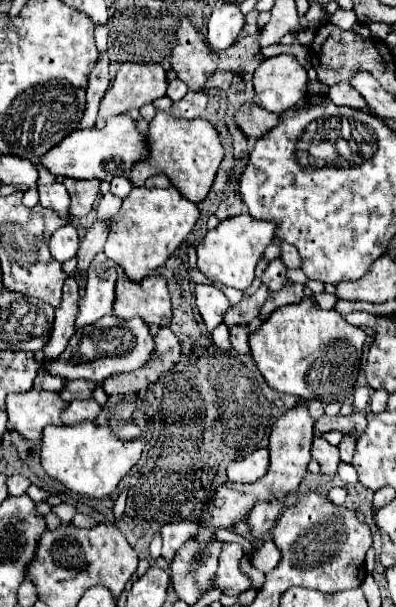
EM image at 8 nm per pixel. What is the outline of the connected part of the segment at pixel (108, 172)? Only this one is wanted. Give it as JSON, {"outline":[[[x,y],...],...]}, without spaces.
{"outline":[[[113,116],[105,124],[105,128],[87,128],[87,130],[75,130],[61,144],[55,144],[45,156],[39,158],[39,162],[53,174],[53,176],[69,176],[77,180],[89,180],[89,178],[99,178],[99,180],[109,180],[115,176],[127,176],[131,166],[137,160],[143,160],[147,156],[147,146],[145,146],[145,136],[137,132],[135,120],[129,116]]]}

